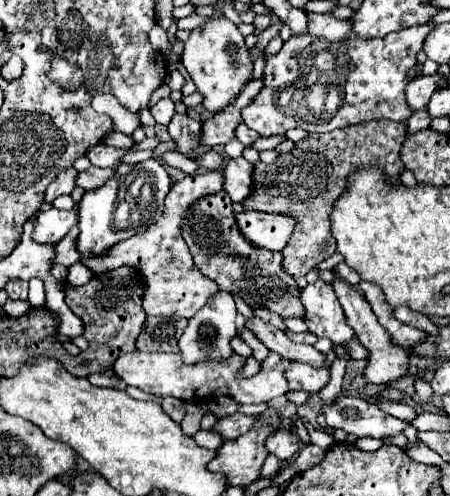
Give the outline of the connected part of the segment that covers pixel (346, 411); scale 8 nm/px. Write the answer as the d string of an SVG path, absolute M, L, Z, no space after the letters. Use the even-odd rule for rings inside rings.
M354 396L336 398L336 404L328 404L324 408L326 424L330 428L342 428L346 434L356 438L372 436L372 438L386 438L396 436L406 430L406 422L382 412L376 404L366 402Z

